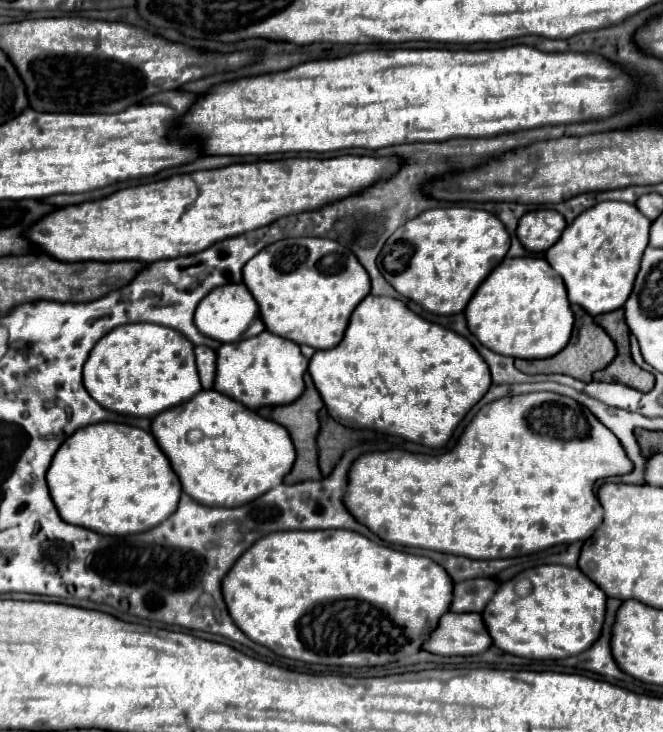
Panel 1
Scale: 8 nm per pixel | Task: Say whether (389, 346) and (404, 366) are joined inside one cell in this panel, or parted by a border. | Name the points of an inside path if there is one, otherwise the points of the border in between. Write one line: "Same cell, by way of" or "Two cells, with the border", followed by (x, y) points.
Same cell, by way of (403, 358)

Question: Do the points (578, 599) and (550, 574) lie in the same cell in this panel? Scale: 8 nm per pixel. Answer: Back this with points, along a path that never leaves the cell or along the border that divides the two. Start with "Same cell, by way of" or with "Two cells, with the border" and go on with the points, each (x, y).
Same cell, by way of (568, 574), (553, 568)

